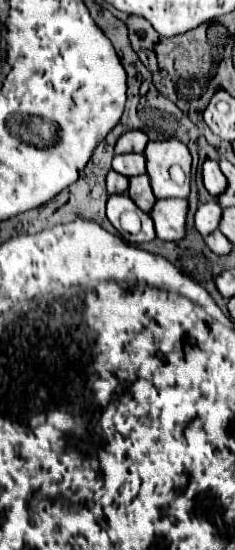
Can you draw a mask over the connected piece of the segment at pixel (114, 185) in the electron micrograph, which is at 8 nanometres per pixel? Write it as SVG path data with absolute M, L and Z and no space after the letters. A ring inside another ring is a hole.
M110 171L106 175L106 187L108 187L108 193L126 193L128 191L128 177L116 173L116 171Z

